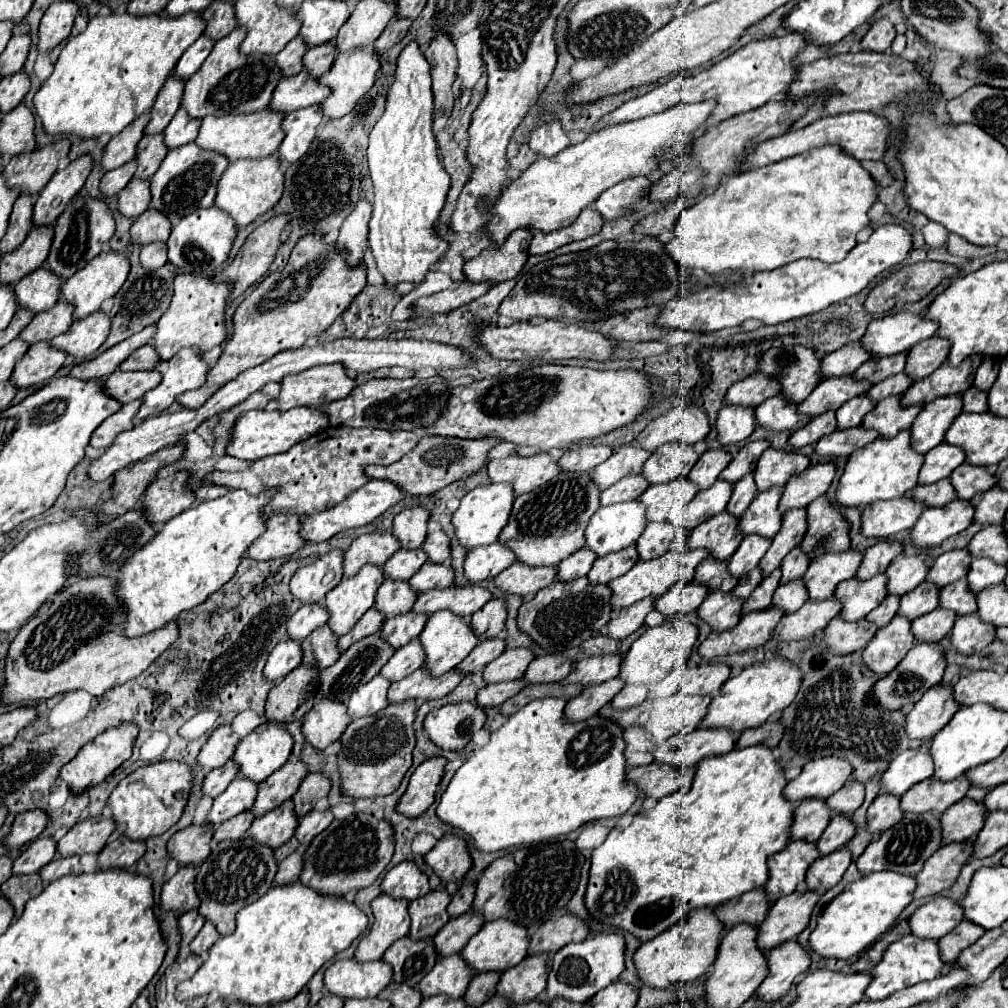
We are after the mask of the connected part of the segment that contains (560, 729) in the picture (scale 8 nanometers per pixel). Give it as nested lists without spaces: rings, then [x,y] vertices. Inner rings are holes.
[[[540,698],[540,700],[532,700],[520,712],[512,714],[502,728],[498,728],[496,732],[490,734],[488,744],[484,744],[480,750],[472,752],[472,756],[468,758],[468,762],[458,768],[458,772],[454,774],[452,782],[448,784],[446,792],[440,798],[440,804],[438,804],[438,810],[436,810],[438,818],[444,820],[444,822],[450,822],[452,826],[462,828],[476,842],[476,846],[482,852],[496,852],[496,850],[502,850],[502,848],[508,848],[508,846],[516,846],[516,844],[530,844],[530,842],[540,842],[540,840],[546,840],[546,838],[570,834],[576,828],[580,828],[582,824],[592,822],[592,820],[622,816],[636,802],[636,798],[640,796],[638,786],[634,782],[628,782],[628,778],[626,778],[624,730],[616,722],[612,722],[608,718],[602,718],[598,714],[592,716],[592,718],[588,718],[588,720],[584,720],[584,722],[568,722],[564,718],[564,706],[566,706],[566,700],[564,698]]]

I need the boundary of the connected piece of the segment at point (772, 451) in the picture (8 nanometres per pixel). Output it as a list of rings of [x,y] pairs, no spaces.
[[[768,448],[760,456],[758,466],[754,470],[756,486],[760,492],[770,490],[774,486],[784,486],[790,480],[790,476],[804,472],[808,466],[810,466],[808,456],[778,448]]]

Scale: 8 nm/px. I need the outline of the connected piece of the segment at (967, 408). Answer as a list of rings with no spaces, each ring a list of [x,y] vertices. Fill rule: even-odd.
[[[972,386],[962,394],[964,412],[986,412],[988,410],[988,392]]]

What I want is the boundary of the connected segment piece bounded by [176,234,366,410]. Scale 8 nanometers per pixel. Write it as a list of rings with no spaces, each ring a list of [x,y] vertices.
[[[320,234],[304,236],[292,250],[282,272],[272,272],[260,280],[240,302],[232,316],[232,336],[226,340],[220,360],[208,370],[206,382],[192,392],[184,392],[176,402],[188,410],[200,408],[220,386],[252,366],[260,366],[280,350],[300,348],[306,340],[322,334],[366,286],[366,266],[348,268],[336,246],[324,244]]]

